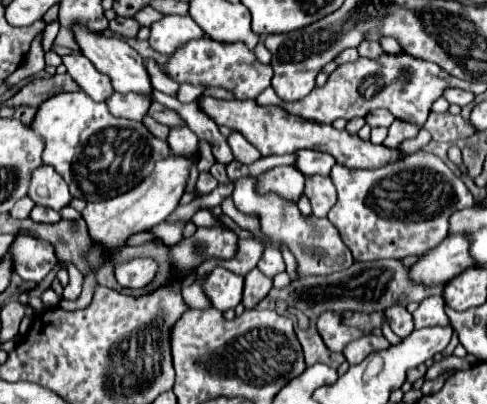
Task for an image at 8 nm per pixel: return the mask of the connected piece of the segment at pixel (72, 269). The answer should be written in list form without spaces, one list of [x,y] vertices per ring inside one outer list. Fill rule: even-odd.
[[[70,262],[64,263],[69,275],[69,283],[63,289],[63,298],[76,300],[82,291],[83,274]]]

